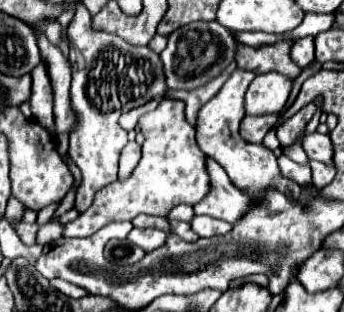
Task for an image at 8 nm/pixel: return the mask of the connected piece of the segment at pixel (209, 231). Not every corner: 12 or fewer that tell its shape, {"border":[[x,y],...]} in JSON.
{"border":[[193,216],[195,234],[211,238],[227,234],[231,224],[211,218]]}

